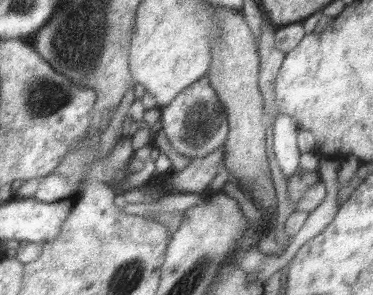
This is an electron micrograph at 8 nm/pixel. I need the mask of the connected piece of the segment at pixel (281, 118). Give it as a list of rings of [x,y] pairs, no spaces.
[[[278,113],[274,119],[273,143],[274,157],[286,177],[290,177],[300,163],[302,152],[298,149],[297,137],[300,127],[294,118],[286,113]]]

